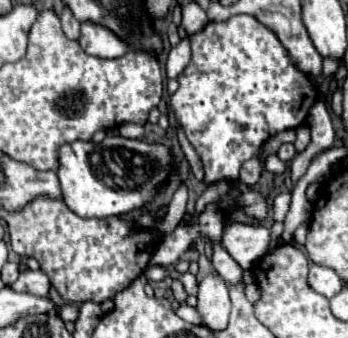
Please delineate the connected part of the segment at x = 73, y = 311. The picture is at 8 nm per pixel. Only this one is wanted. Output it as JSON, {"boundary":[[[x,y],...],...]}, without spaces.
{"boundary":[[[63,303],[63,305],[59,307],[59,317],[61,317],[63,321],[77,321],[77,317],[79,317],[79,307],[77,307],[75,303]]]}

